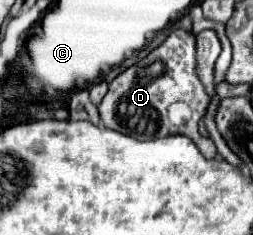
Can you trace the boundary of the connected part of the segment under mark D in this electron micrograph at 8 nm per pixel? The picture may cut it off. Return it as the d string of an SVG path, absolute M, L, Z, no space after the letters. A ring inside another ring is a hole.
M177 28L147 58L127 68L125 72L121 72L109 84L109 92L99 104L99 114L105 128L127 134L137 140L155 140L155 138L165 138L171 134L183 134L195 142L195 146L205 158L215 158L217 156L215 142L211 138L201 136L199 132L199 120L203 118L209 106L209 94L205 92L205 86L201 86L201 78L197 76L195 42L197 38L193 32ZM177 100L187 102L193 110L193 116L185 126L173 126L167 118L167 106Z

